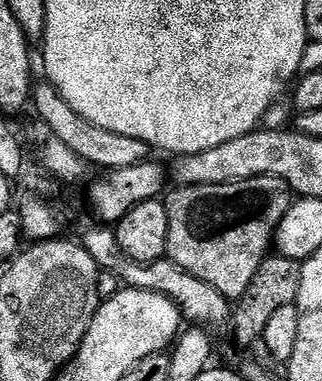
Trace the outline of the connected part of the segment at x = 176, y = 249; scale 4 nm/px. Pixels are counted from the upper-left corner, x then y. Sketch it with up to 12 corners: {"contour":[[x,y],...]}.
{"contour":[[281,178],[175,186],[166,259],[242,300],[292,206]]}

